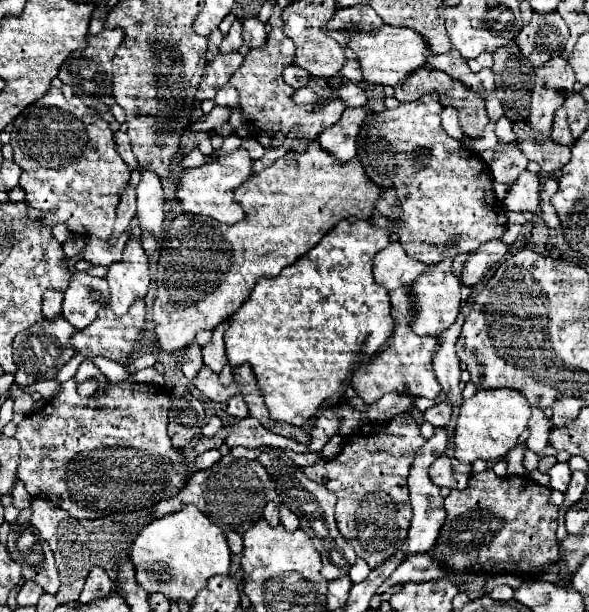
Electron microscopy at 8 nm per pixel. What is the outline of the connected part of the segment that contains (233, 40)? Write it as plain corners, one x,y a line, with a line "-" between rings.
235,21
231,25
229,33
223,37
223,41
219,45
219,51
221,53
231,53
231,51
237,51
241,45
243,45
243,39
241,39
241,21

